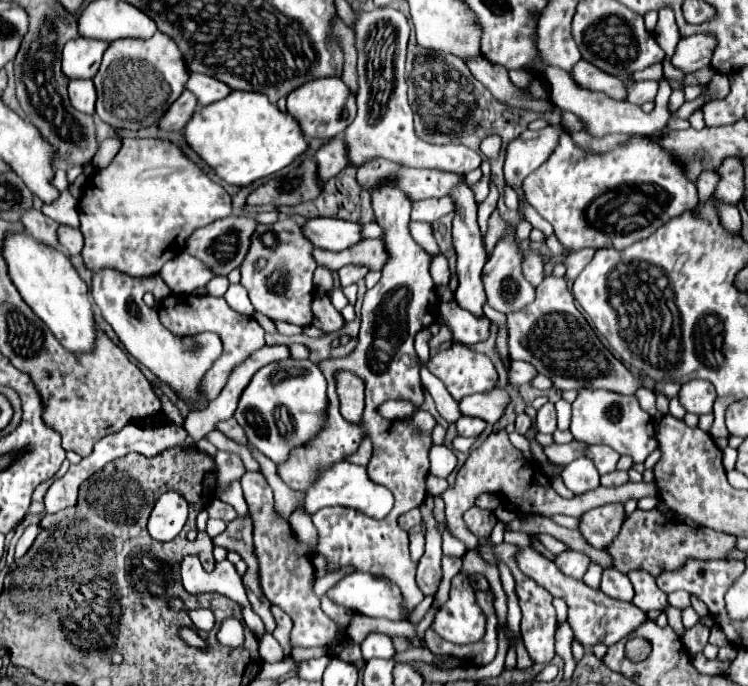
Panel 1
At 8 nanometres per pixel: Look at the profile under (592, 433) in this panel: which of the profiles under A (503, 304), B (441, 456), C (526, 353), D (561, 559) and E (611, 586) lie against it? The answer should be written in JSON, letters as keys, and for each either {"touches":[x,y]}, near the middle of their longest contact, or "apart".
{"A":"apart","B":"apart","C":{"touches":[606,389]},"D":"apart","E":"apart"}

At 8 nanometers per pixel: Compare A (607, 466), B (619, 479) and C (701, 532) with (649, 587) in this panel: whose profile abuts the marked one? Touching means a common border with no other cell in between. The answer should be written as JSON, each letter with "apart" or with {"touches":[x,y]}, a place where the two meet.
{"A":"apart","B":"apart","C":{"touches":[643,570]}}

